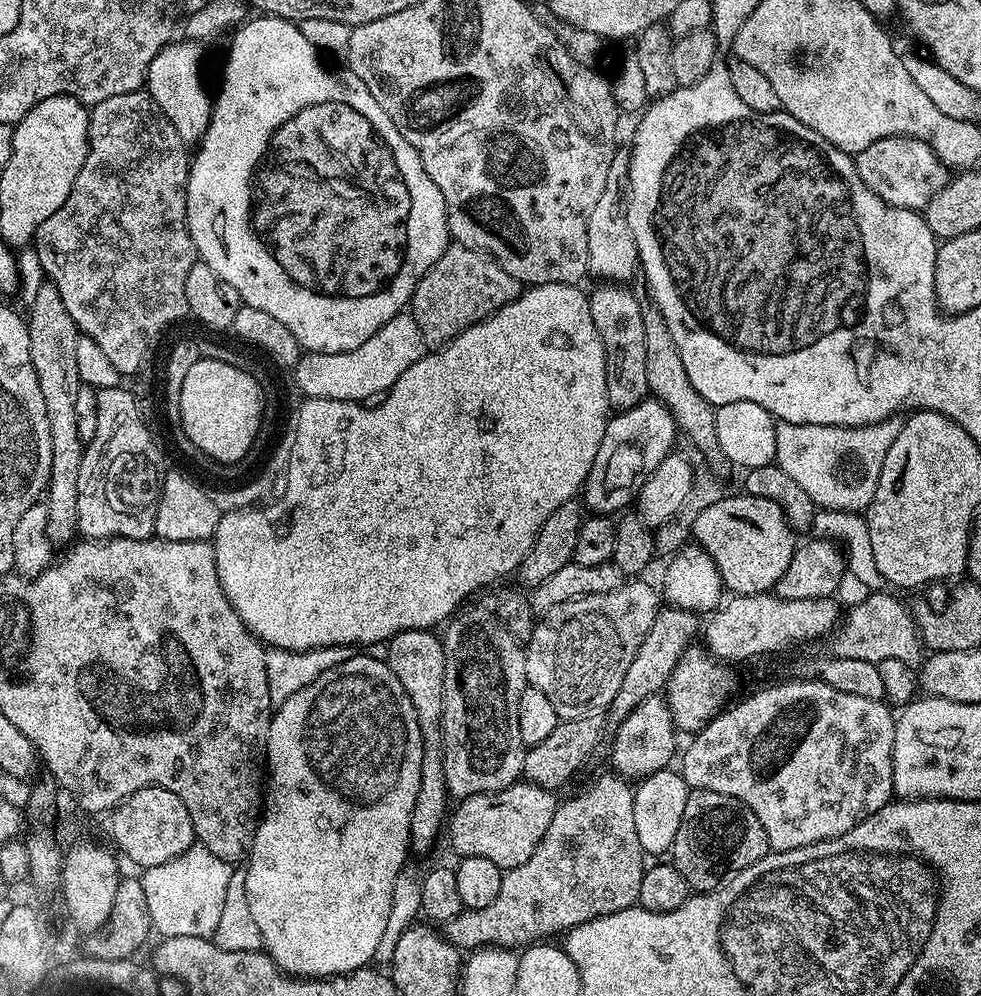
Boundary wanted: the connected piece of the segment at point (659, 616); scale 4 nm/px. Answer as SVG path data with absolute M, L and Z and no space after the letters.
M664 606L659 609L654 618L654 626L650 626L650 634L642 638L642 646L638 646L638 654L634 662L630 662L626 669L626 675L622 678L622 686L618 686L618 694L614 694L614 702L610 702L606 713L606 720L609 725L615 726L626 722L630 710L646 698L663 693L668 687L668 679L674 670L674 666L682 658L682 654L697 639L702 624L697 613L688 612L684 608L675 606Z

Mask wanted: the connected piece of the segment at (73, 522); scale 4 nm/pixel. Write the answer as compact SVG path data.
M45 280L32 300L28 302L29 312L26 312L28 333L30 334L30 354L34 364L35 373L38 374L38 384L41 387L42 398L45 399L47 421L50 424L51 438L51 474L44 495L44 503L47 506L46 536L52 546L60 550L69 547L79 533L78 520L78 473L81 469L81 460L84 457L85 445L78 436L78 422L75 417L75 400L78 399L80 389L80 375L78 374L78 362L75 360L75 347L80 331L70 314L66 312L62 296L58 288L51 281Z

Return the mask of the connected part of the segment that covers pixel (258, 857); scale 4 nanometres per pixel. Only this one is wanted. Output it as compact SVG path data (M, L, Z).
M353 654L348 660L343 660L340 664L335 664L330 670L318 674L310 686L298 690L298 694L290 694L290 698L283 700L281 704L273 711L270 730L268 731L268 755L266 757L266 799L262 804L262 815L260 824L256 827L254 842L252 843L252 853L248 855L247 865L248 873L246 874L246 890L249 892L250 914L254 914L254 920L261 930L263 947L266 949L272 961L280 967L281 972L293 978L327 978L329 976L342 976L345 972L353 972L355 968L362 968L373 963L373 958L380 951L380 943L385 933L387 919L391 914L391 898L394 894L395 880L398 879L405 871L404 859L410 856L410 818L414 814L414 802L418 798L418 782L422 778L422 730L418 730L418 718L414 714L414 706L410 706L410 698L394 678L394 674L389 670L387 663L383 659L375 660L372 656L360 656Z

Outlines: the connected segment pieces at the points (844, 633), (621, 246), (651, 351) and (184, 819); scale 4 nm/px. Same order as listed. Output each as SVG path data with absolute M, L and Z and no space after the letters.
M869 591L866 602L847 609L842 627L835 633L835 655L842 658L862 658L862 662L874 665L880 664L886 658L898 658L901 662L913 666L921 663L922 636L918 631L917 621L908 613L907 606L898 597L891 596L896 594L888 592Z
M618 150L610 162L610 174L606 174L606 187L603 188L586 226L586 250L588 251L588 270L600 282L628 282L637 275L640 268L638 246L630 230L626 207L628 186L629 153Z
M636 278L631 281L630 287L634 298L638 298L638 306L642 310L642 326L646 326L646 382L649 393L664 403L667 415L675 422L677 429L710 462L717 459L720 447L716 433L716 408L690 382L690 374L686 374L686 366L682 366L682 354L678 354L678 346L674 346L674 338L670 338L670 330L666 326L666 318L658 310L647 283Z
M143 788L130 794L111 809L112 840L124 851L124 856L140 870L162 866L193 847L196 831L190 822L186 806L178 794L170 794L165 788Z

